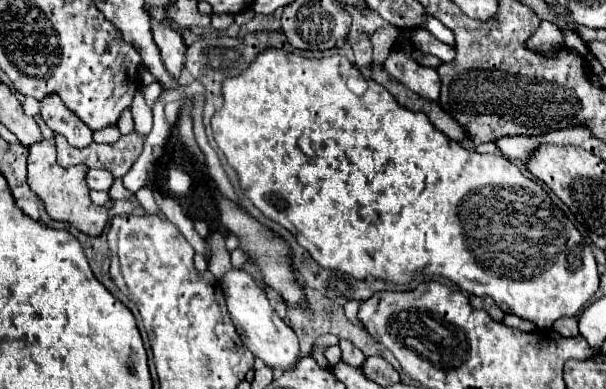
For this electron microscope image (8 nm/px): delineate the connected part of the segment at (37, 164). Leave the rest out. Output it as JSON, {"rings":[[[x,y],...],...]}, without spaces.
{"rings":[[[41,140],[33,146],[29,146],[29,186],[35,190],[35,194],[43,200],[47,214],[53,220],[69,222],[73,228],[81,230],[87,236],[101,236],[105,230],[105,224],[109,220],[105,206],[93,206],[89,198],[89,188],[85,186],[85,170],[87,166],[73,166],[73,168],[61,168],[55,160],[55,140]]]}

